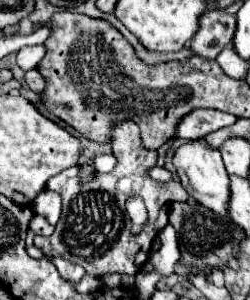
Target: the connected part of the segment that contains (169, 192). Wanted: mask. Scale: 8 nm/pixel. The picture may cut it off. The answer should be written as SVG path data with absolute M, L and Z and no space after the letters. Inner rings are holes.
M123 121L113 129L113 153L117 167L111 173L97 173L91 183L79 183L79 169L71 167L47 181L47 189L63 197L63 213L51 237L35 237L39 247L49 259L63 257L81 265L87 273L101 277L107 273L135 275L151 255L151 243L157 233L169 225L169 207L173 201L187 201L187 191L179 181L157 183L149 177L149 169L157 163L157 151L141 145L139 127L133 121ZM139 195L149 211L149 223L139 235L131 237L131 221L125 211L125 199Z

